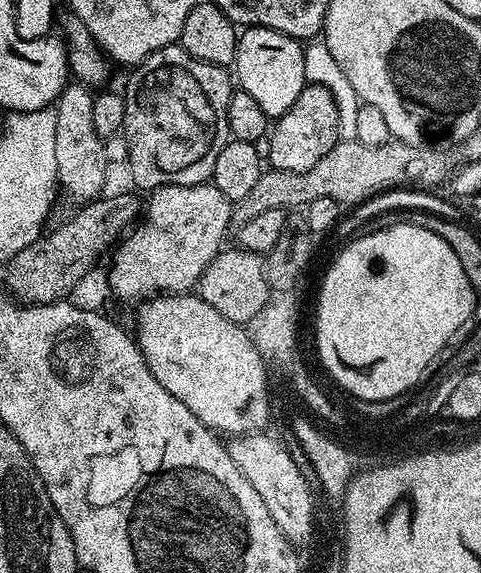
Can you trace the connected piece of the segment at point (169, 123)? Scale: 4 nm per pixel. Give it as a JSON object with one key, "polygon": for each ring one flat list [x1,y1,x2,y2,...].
{"polygon":[[179,45,153,51,143,62,136,64,132,71,133,76,130,77,129,84,126,85,125,89,123,88,123,96,126,103,123,136,125,135,126,141,129,142,129,171,133,174,134,185,142,187,145,193,152,193,158,187,166,187,167,185,183,185,186,187,187,185,199,185,200,183,210,182,215,169,215,161,219,158,219,149,223,149,223,145,229,142,231,138,229,126,227,125,227,105,233,96,235,83,231,78,230,72,224,67,216,67,207,61,199,61,195,57,191,57,191,53,187,53]]}

